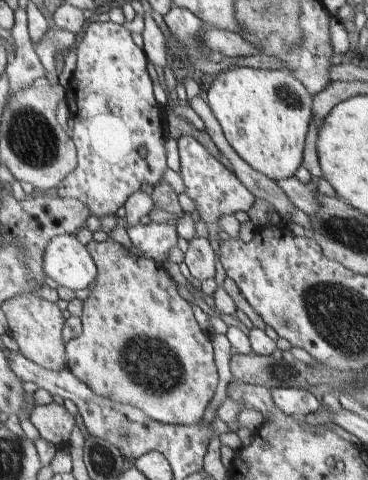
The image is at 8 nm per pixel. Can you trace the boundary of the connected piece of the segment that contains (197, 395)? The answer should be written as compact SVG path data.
M108 239L105 242L92 240L88 245L88 250L96 260L99 268L99 275L96 277L96 282L90 287L90 294L84 302L82 335L77 338L72 338L68 343L68 365L75 372L78 378L81 378L87 385L93 388L95 393L100 396L114 399L115 401L134 405L146 411L152 418L168 424L200 424L205 419L207 407L209 403L215 399L215 393L219 389L219 381L221 374L217 360L215 360L215 345L213 339L207 335L204 328L201 327L196 316L194 305L187 301L181 295L179 283L169 275L169 271L165 271L163 266L153 258L147 258L132 249L125 249L117 241Z

